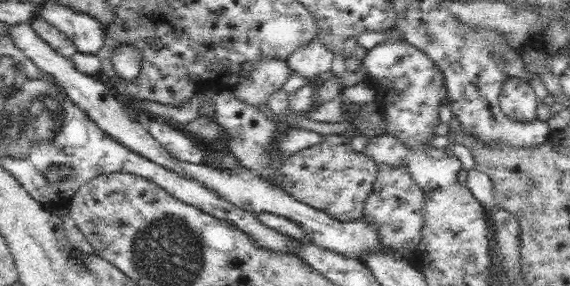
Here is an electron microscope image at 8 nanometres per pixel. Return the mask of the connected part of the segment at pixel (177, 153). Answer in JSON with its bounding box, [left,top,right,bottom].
[148,120,202,164]

